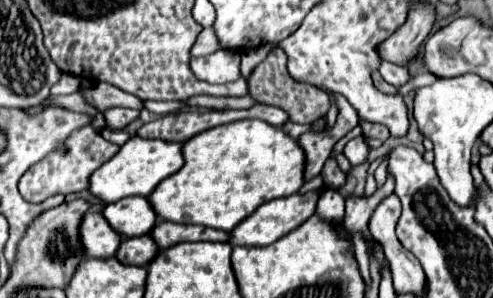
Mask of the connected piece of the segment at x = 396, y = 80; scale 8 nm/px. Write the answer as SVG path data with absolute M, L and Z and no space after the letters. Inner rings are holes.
M382 60L380 64L380 74L388 84L394 84L396 88L400 88L402 84L406 84L410 80L411 75L407 68L398 66L391 62Z

